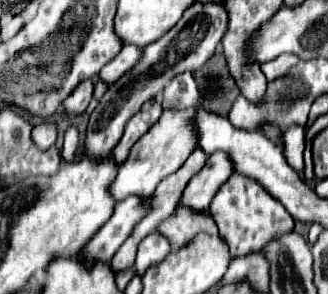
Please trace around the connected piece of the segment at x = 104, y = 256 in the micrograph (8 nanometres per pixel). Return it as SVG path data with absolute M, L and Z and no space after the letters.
M129 196L123 202L119 202L109 224L105 224L105 228L101 228L101 232L97 232L97 236L93 236L93 240L83 250L85 262L109 262L117 248L131 236L133 228L145 218L145 214L149 214L149 206L151 198L141 196Z

